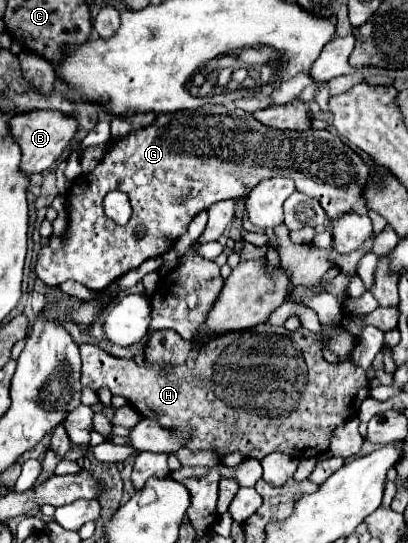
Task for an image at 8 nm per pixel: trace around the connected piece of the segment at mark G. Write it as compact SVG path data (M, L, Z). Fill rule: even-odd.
M202 105L186 113L166 113L158 115L150 127L130 131L120 139L112 139L106 157L92 173L82 173L74 179L66 193L68 211L68 233L60 249L42 245L38 261L34 265L36 277L44 285L60 285L66 279L74 279L92 291L104 291L130 269L136 269L142 261L162 256L174 241L186 233L188 223L210 205L224 199L246 197L260 181L270 177L290 177L296 191L306 193L320 201L328 219L338 219L340 215L352 211L354 203L362 199L362 189L366 185L368 167L364 161L346 145L334 131L326 129L306 129L306 131L280 131L270 129L254 119L252 113L226 105ZM110 191L122 191L128 195L132 205L132 217L126 225L114 223L106 217L102 209L102 199ZM146 225L146 237L136 239L134 229Z

